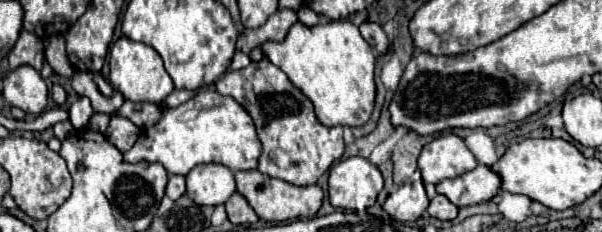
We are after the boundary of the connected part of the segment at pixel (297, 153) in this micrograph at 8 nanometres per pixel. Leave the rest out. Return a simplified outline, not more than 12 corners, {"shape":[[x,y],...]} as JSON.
{"shape":[[268,58],[216,88],[252,116],[258,170],[296,186],[344,154],[342,126]]}

